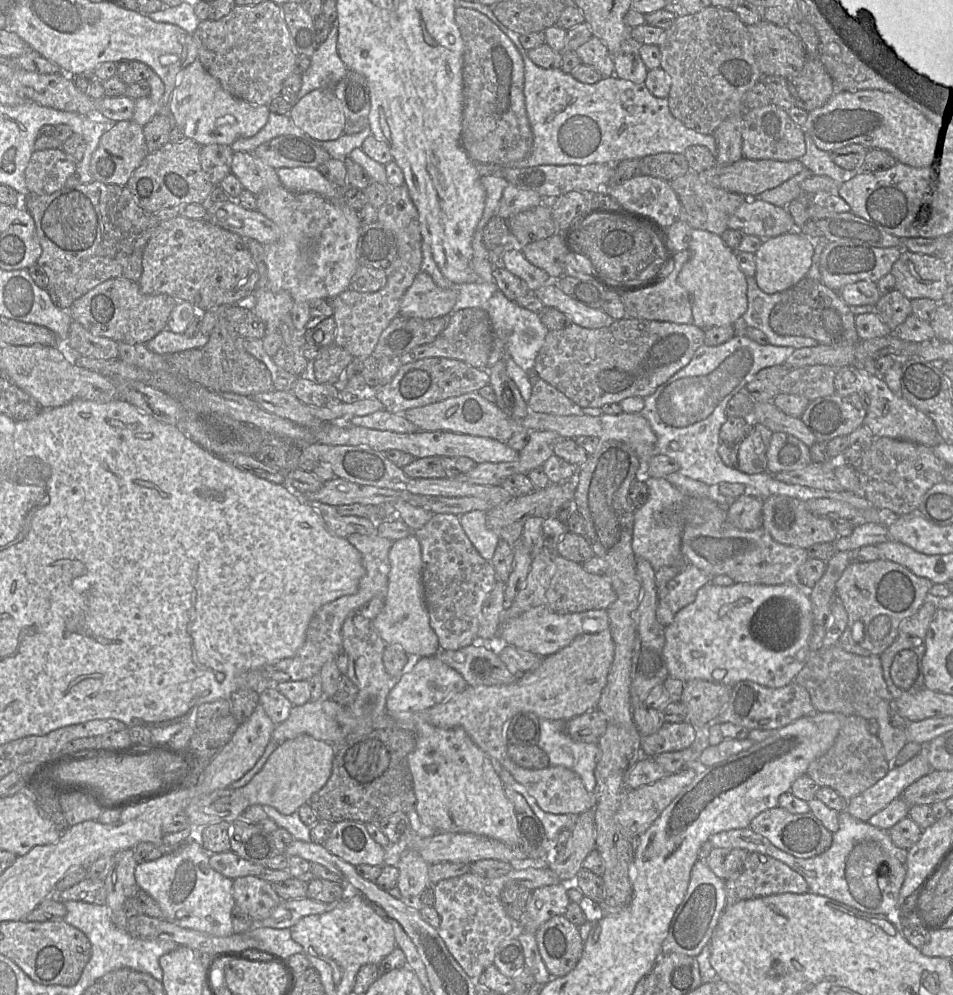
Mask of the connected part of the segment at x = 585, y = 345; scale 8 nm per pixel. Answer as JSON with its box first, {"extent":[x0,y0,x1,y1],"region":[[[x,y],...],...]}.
{"extent":[535,318,705,408],"region":[[[636,318],[615,320],[612,325],[600,329],[587,329],[572,323],[565,329],[549,331],[536,358],[535,372],[582,408],[602,408],[629,397],[645,399],[690,362],[694,352],[704,344],[704,333],[705,330],[694,324]]]}

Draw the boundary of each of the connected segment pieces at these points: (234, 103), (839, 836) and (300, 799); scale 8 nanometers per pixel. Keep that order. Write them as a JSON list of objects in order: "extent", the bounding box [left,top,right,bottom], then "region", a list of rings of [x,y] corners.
[{"extent":[169,59,270,146],"region":[[[199,59],[182,72],[171,95],[169,108],[176,126],[200,146],[231,146],[238,139],[250,138],[265,126],[270,114],[267,105],[253,105],[225,91],[220,82],[205,70]]]},{"extent":[709,810,908,915],"region":[[[846,810],[839,813],[839,829],[833,833],[831,846],[822,854],[812,858],[794,857],[775,847],[767,838],[749,827],[723,831],[712,835],[709,842],[714,848],[736,848],[771,856],[798,872],[806,880],[811,893],[826,896],[865,913],[895,915],[899,909],[899,894],[906,876],[908,850],[896,847],[887,830],[872,826],[853,817]]]},{"extent":[184,735,335,838],"region":[[[300,735],[281,743],[246,786],[215,790],[191,800],[184,814],[190,821],[192,838],[199,838],[199,832],[207,825],[232,823],[251,805],[268,805],[283,815],[298,811],[327,783],[332,772],[335,751],[335,746],[310,735]]]}]

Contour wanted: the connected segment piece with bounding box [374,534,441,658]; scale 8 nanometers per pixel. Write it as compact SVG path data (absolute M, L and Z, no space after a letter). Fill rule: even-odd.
M412 534L394 541L389 560L388 591L383 609L374 619L374 626L386 645L399 645L407 655L433 657L441 647L430 625L422 582L422 551L417 537Z

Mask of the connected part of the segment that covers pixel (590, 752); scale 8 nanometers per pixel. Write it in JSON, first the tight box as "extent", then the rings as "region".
{"extent":[537,719,601,795],"region":[[[539,719],[540,738],[537,745],[548,755],[550,766],[564,766],[577,773],[586,790],[593,795],[601,750],[598,743],[573,740],[566,732],[567,721]]]}

